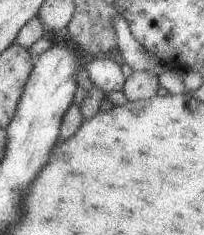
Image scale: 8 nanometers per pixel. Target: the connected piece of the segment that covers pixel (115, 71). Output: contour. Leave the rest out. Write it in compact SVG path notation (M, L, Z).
M83 56L82 67L87 71L91 83L104 93L122 89L123 73L121 73L121 66L115 61Z

